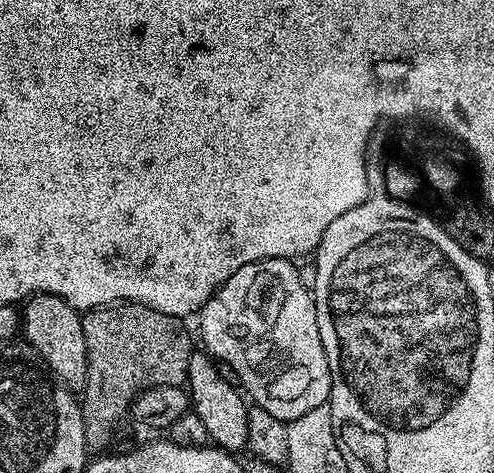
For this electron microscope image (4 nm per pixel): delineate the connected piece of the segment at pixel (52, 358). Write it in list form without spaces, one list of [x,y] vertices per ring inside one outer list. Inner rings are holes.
[[[38,292],[23,307],[23,336],[44,360],[46,368],[70,390],[81,390],[87,378],[87,338],[83,338],[82,313],[55,294]]]

